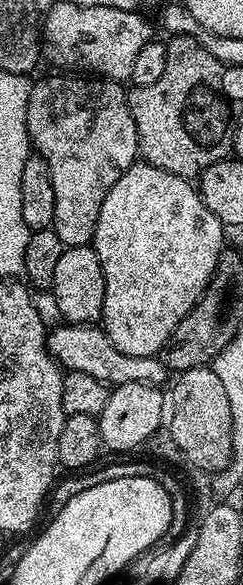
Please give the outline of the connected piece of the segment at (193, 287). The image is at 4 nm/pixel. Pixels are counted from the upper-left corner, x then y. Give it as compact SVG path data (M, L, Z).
M136 161L122 174L120 181L112 185L108 197L104 197L104 205L100 205L100 217L96 217L96 233L92 246L100 261L100 269L104 273L104 309L100 323L106 336L112 341L112 345L116 345L116 349L120 349L120 353L128 353L132 357L148 357L157 356L161 352L164 344L170 340L170 334L176 329L176 325L180 325L180 321L196 306L200 296L209 287L210 278L218 267L218 260L224 254L222 234L224 228L221 221L216 217L216 213L212 213L212 209L208 209L208 205L204 205L204 201L198 195L197 186L189 179L181 179L179 175L153 167L145 161Z

